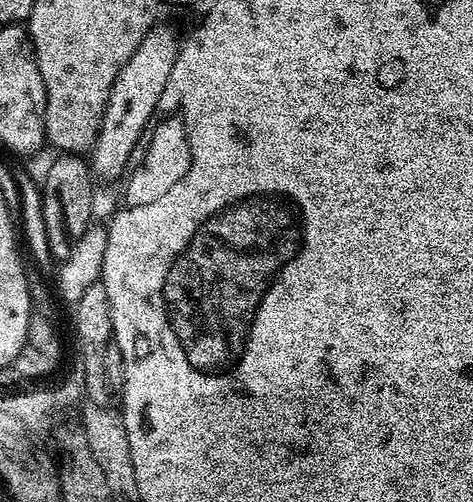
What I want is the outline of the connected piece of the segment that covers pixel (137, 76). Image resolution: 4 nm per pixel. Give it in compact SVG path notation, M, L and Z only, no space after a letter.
M156 24L145 40L137 44L137 52L129 56L121 72L117 72L117 80L113 80L113 88L105 104L99 135L89 154L89 165L96 179L124 177L133 148L139 146L143 129L157 108L157 100L161 100L161 92L165 92L165 83L169 80L169 72L173 72L173 60L177 60L180 45L180 35L175 35L173 27Z

